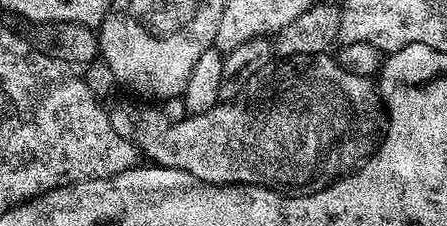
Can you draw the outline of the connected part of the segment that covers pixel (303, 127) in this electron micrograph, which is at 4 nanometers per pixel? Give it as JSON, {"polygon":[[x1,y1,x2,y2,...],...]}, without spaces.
{"polygon":[[330,53,316,54,309,58,284,58,281,65,287,69,284,74,279,74,275,78,276,67,274,65,264,66,258,74,253,76,253,80,249,80,249,84,245,84,245,88,232,102,220,102,219,105,209,108,209,112,188,114,187,118,183,120,171,122,158,105,131,100,135,102,123,102,120,106,110,107,111,123,117,136,128,138,135,145,136,151,142,157,143,154,147,157,144,159,148,163,184,170,189,172,189,176,197,176,197,180,202,182,212,182,218,186,264,186,270,190,276,190,277,193,284,196,312,194,318,190,324,190,329,183,336,182,344,174,349,174,358,166,362,166,375,153,375,147,381,138,381,99,377,93,376,83,371,78,353,76,353,72,345,72,345,68,341,68]]}

